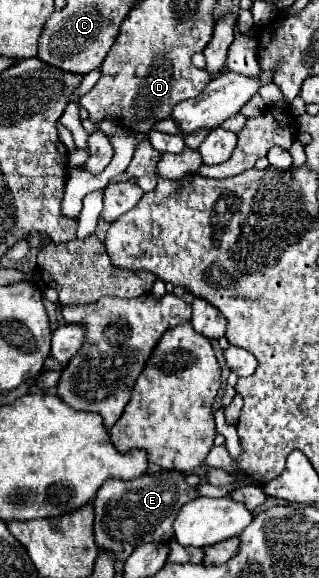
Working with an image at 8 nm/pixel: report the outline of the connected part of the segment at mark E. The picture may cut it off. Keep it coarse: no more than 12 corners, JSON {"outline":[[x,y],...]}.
{"outline":[[181,472],[109,480],[93,500],[99,552],[125,562],[173,538],[197,498]]}

